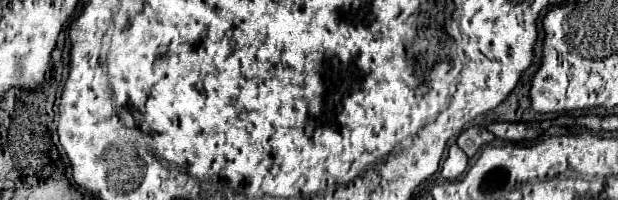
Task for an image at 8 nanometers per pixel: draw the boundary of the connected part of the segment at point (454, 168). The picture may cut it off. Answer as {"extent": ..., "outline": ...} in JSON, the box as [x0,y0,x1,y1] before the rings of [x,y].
{"extent":[442,146,468,180],"outline":[[[452,146],[448,152],[448,158],[442,166],[442,178],[444,180],[456,180],[468,166],[468,156],[464,150],[460,150],[458,146]]]}

